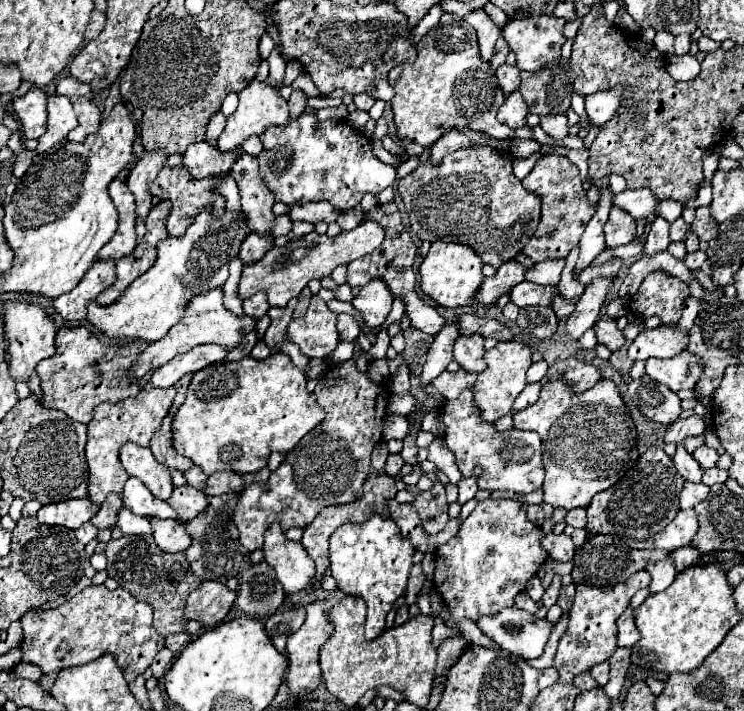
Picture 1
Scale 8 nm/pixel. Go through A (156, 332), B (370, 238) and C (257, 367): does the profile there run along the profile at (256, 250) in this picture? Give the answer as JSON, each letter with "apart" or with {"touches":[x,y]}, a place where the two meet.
{"A":{"touches":[242,242]},"B":{"touches":[261,258]},"C":"apart"}

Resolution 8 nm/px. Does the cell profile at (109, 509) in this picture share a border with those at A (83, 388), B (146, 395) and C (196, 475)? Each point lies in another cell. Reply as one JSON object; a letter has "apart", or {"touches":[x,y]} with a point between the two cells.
{"A":"apart","B":{"touches":[108,495]},"C":"apart"}

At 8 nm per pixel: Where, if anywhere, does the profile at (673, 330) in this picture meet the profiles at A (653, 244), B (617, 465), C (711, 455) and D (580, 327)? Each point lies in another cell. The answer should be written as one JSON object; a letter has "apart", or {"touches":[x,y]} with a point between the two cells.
{"A":"apart","B":"apart","C":"apart","D":"apart"}

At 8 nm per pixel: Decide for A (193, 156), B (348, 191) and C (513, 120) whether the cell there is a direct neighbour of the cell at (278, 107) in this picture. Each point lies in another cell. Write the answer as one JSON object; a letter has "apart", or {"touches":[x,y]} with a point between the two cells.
{"A":{"touches":[225,151]},"B":{"touches":[275,125]},"C":"apart"}

